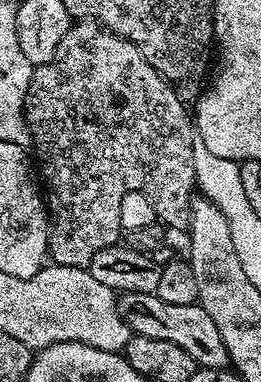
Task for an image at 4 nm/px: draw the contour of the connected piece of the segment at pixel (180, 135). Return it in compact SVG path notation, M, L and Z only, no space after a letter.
M81 18L70 23L69 32L63 34L63 42L59 42L51 62L38 64L34 67L33 77L25 95L25 107L23 109L25 126L28 135L31 137L31 148L33 140L34 149L32 148L32 151L35 153L35 160L39 165L40 175L43 177L43 188L47 193L49 256L52 263L71 266L72 268L85 268L91 262L91 258L95 254L99 254L99 250L108 248L111 243L109 228L115 228L115 230L121 228L119 206L123 202L123 194L128 192L142 192L155 206L157 219L165 225L166 229L188 229L189 206L195 199L195 189L197 188L197 171L195 170L195 150L193 149L195 120L190 109L188 112L185 108L188 108L186 101L177 97L177 92L173 85L167 83L157 73L155 66L151 66L151 62L147 62L144 54L130 40L125 40L122 36L116 36L109 29L104 28L102 24L88 18Z

